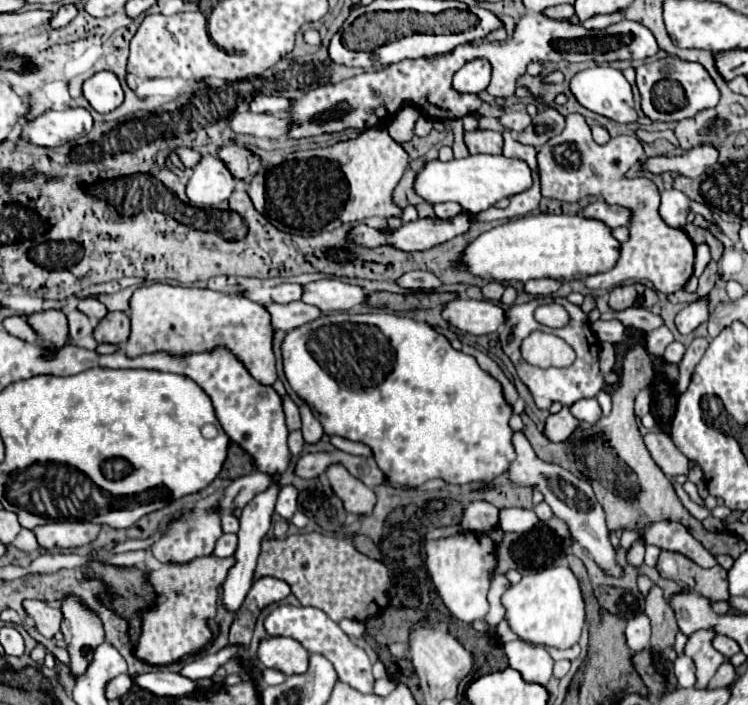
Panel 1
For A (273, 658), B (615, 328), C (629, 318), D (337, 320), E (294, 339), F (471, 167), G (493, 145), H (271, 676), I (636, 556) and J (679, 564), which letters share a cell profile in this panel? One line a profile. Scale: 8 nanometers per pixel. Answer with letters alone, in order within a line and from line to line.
A
B
C
D E
F
G
H
I
J

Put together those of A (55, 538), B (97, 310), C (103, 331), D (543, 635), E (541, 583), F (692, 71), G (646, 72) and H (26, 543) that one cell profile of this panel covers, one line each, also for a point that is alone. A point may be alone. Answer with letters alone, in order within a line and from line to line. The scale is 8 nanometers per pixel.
A
B
C
D E
F G
H

